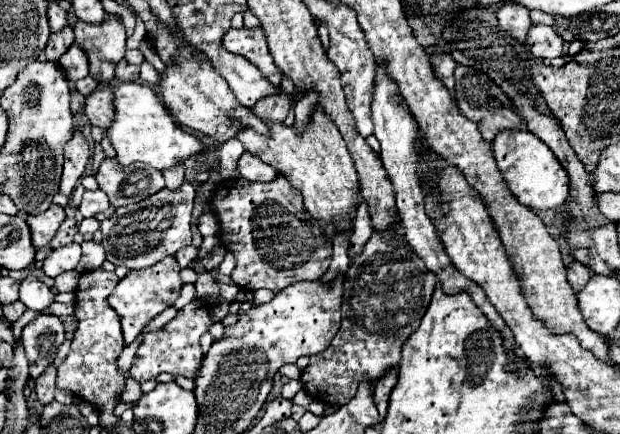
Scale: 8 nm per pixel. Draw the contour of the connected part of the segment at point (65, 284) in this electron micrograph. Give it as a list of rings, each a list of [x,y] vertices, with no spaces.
[[[67,271],[67,273],[61,273],[53,279],[53,287],[57,291],[75,291],[77,289],[77,283],[79,283],[79,277],[81,273],[79,271]]]

